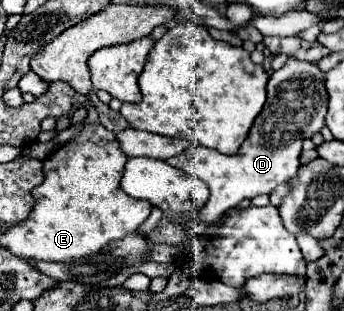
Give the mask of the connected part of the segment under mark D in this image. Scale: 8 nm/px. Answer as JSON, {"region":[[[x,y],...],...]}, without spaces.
{"region":[[[289,57],[287,63],[271,75],[267,83],[267,103],[257,115],[251,133],[237,155],[223,155],[203,145],[193,145],[185,153],[187,163],[183,169],[189,175],[203,179],[211,191],[207,205],[195,215],[199,221],[217,221],[243,199],[253,199],[263,193],[269,195],[279,183],[297,175],[303,139],[319,133],[325,125],[327,89],[323,79],[325,73],[315,63]]]}

